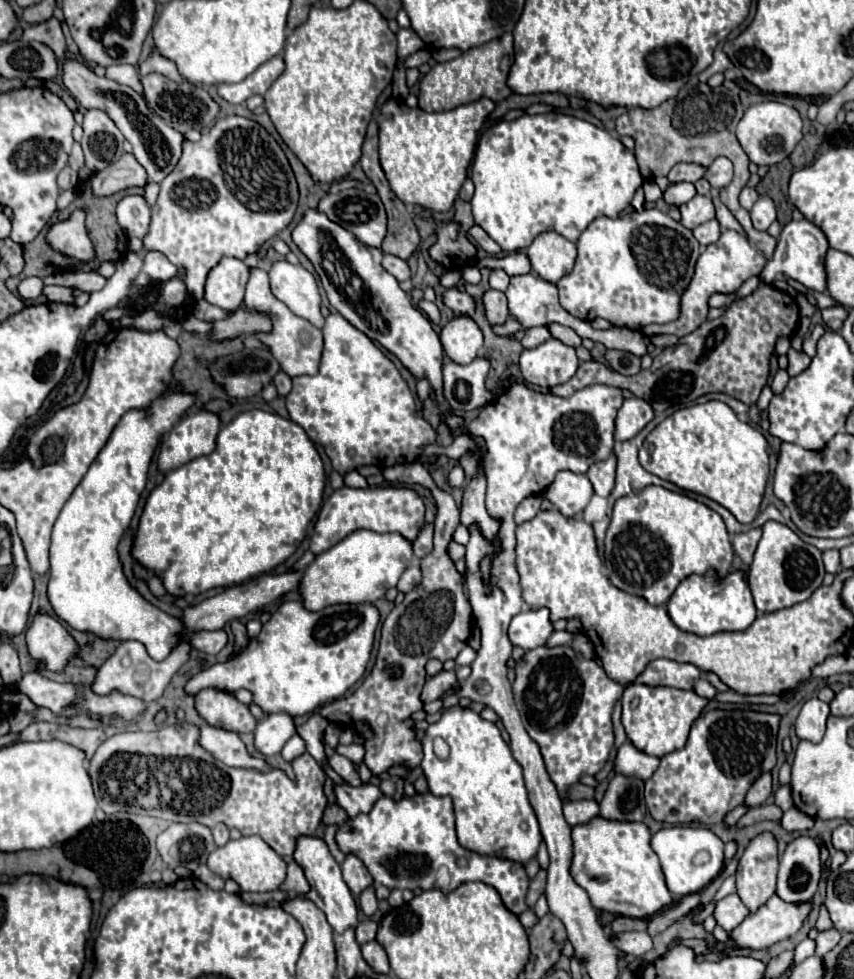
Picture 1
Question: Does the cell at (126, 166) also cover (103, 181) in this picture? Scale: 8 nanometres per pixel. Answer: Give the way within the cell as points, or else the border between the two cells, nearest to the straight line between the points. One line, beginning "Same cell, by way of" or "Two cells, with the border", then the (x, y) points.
Same cell, by way of (115, 174)

